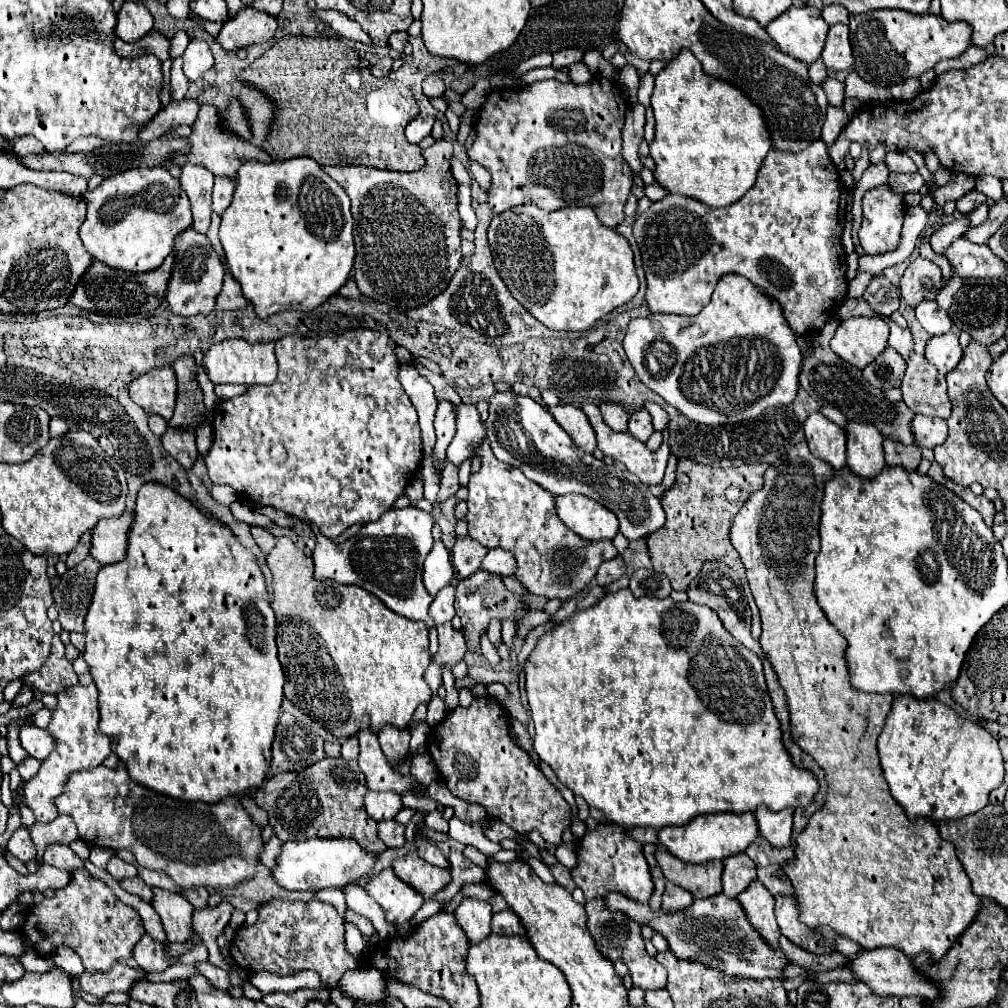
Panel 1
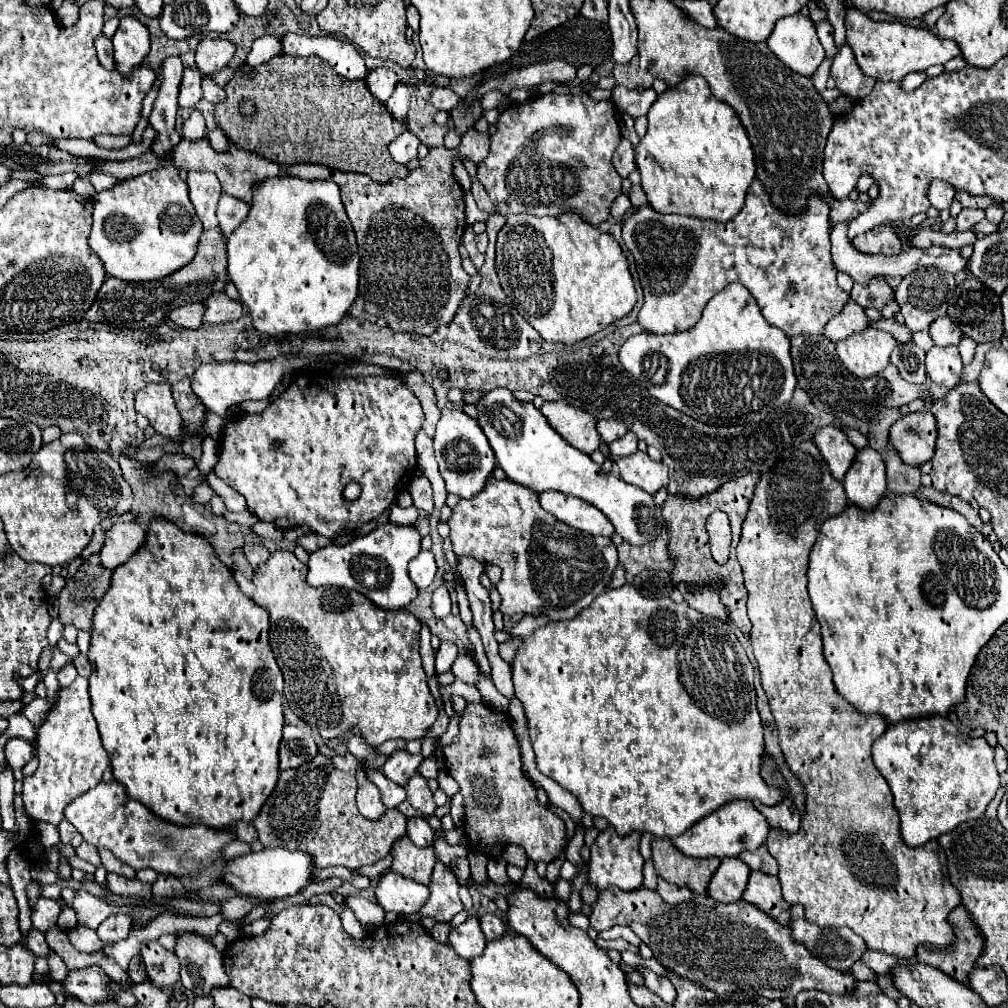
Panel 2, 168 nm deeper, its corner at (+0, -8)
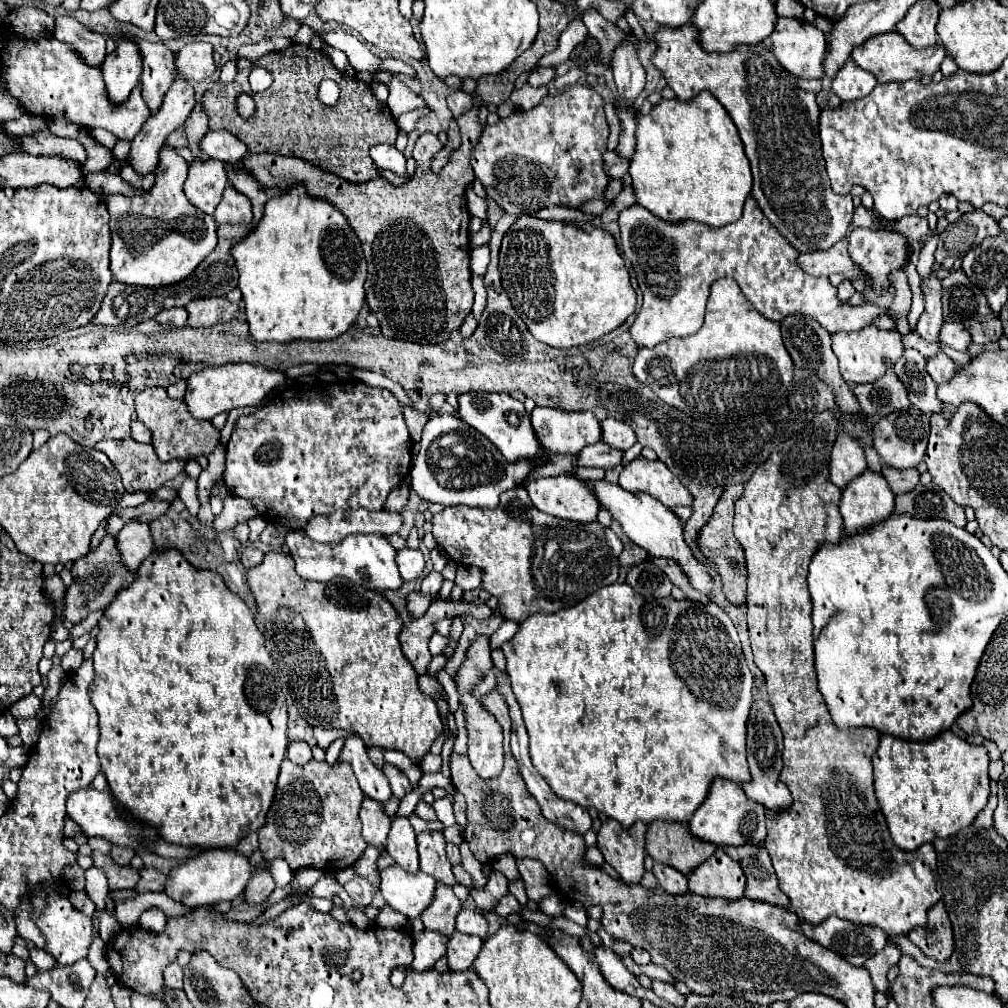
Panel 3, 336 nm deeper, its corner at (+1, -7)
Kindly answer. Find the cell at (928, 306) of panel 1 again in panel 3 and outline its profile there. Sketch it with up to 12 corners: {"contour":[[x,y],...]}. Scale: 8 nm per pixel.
{"contour":[[945,321],[939,341],[965,353],[971,337],[959,323]]}

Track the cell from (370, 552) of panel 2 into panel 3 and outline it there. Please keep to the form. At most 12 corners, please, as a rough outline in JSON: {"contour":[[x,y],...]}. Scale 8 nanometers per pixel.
{"contour":[[289,531],[303,579],[345,577],[377,593],[403,585],[387,535],[313,543]]}

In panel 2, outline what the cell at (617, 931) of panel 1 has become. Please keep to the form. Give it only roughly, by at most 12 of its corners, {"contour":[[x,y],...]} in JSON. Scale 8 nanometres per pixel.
{"contour":[[642,968],[644,984],[664,1002],[674,1004],[676,990],[668,978]]}

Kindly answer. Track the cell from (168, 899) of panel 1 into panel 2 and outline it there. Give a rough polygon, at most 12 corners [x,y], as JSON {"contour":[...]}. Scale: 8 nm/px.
{"contour":[[178,936],[182,986],[196,996],[230,986],[222,954],[204,938]]}

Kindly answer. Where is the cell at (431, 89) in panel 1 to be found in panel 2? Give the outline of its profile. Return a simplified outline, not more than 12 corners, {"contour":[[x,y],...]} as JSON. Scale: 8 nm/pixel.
{"contour":[[436,88],[430,102],[450,112],[460,102],[454,90]]}

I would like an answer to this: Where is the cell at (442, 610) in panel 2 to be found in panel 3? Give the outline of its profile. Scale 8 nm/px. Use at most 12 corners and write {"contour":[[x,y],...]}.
{"contour":[[431,571],[421,581],[421,593],[437,595],[441,573]]}

